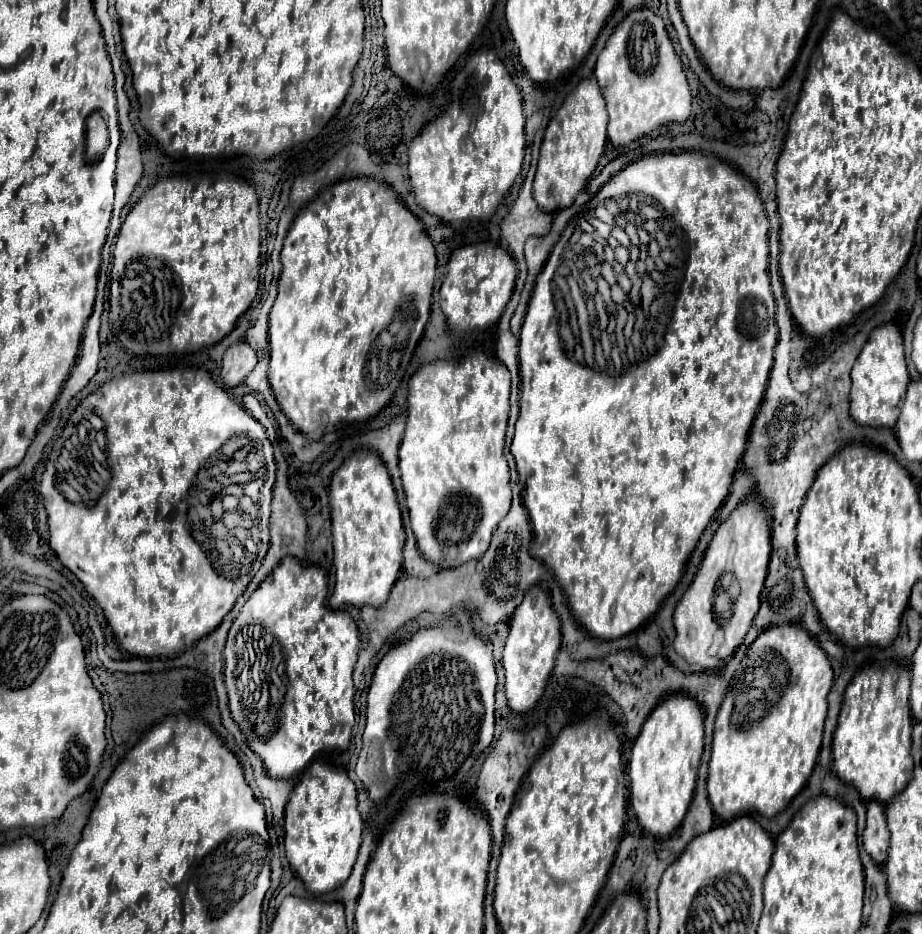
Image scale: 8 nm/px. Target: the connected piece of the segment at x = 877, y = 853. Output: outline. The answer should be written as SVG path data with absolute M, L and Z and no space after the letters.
M879 802L867 804L867 824L863 830L863 848L879 866L887 860L889 830L887 830L883 806Z

